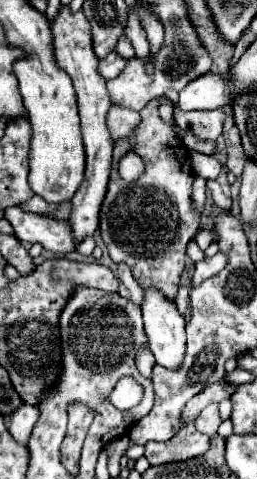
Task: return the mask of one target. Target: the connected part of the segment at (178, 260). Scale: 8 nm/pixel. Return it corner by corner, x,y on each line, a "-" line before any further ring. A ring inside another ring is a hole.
150,101
140,111
140,115
142,115
142,121
140,121
138,129
128,139
114,143
110,185
108,185
108,193
106,193
106,199
102,205
102,213
100,213
100,233
102,233
102,239
108,247
108,253
114,263
126,263
132,269
134,279
142,287
158,287
168,299
174,299
178,285
180,285
180,275
186,269
186,259
184,259
186,245
200,229
200,213
194,211
194,205
190,201
190,193
192,193
190,153
186,151
182,141
174,137
170,125
160,119
158,101
-
128,151
138,153
146,163
144,175
134,183
126,183
118,175
118,159

